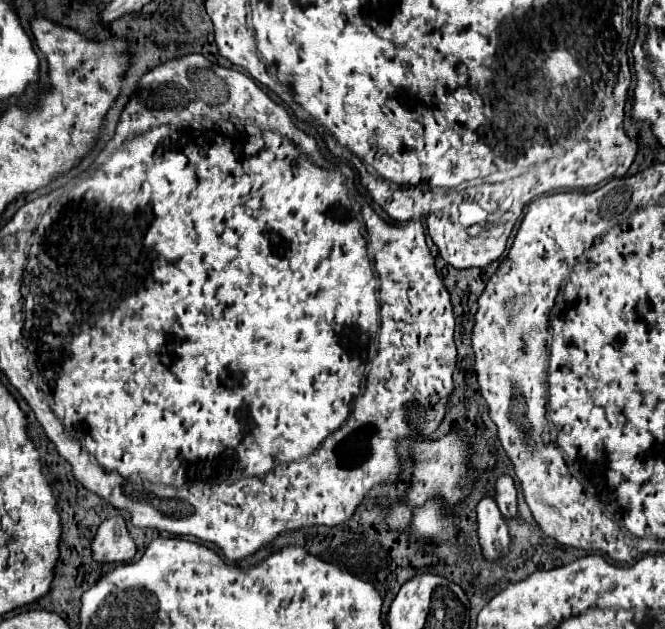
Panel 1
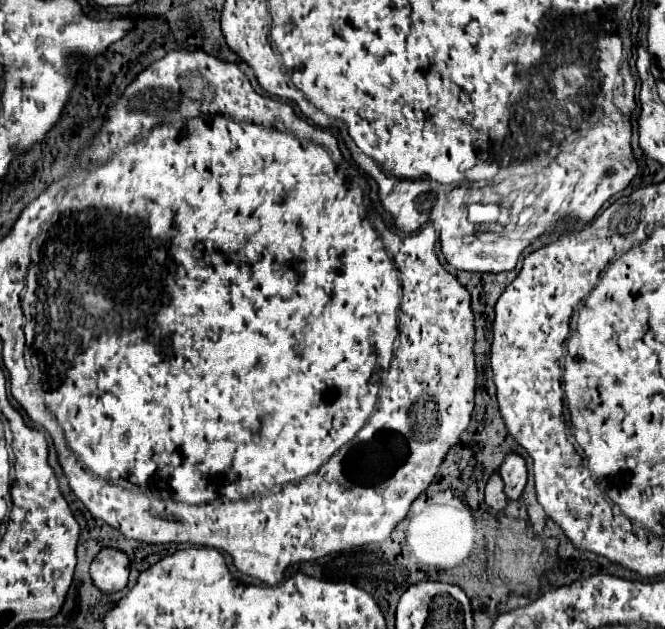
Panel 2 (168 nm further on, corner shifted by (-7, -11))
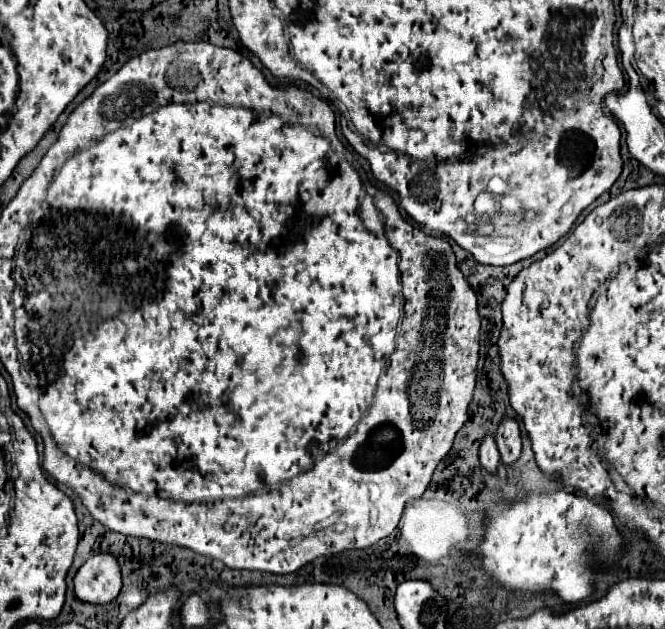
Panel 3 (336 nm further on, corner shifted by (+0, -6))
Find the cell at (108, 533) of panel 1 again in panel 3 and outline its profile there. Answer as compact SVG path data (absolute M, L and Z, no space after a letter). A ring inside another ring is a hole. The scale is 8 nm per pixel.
M111 554L89 558L75 574L75 596L89 604L109 604L121 590L121 570Z

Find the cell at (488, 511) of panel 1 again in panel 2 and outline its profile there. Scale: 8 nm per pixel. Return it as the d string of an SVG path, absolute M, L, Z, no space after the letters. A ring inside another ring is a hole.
M492 475L486 485L486 505L490 505L496 511L502 511L508 505L508 499L506 499L502 487L504 487L504 483L502 483L500 475Z

